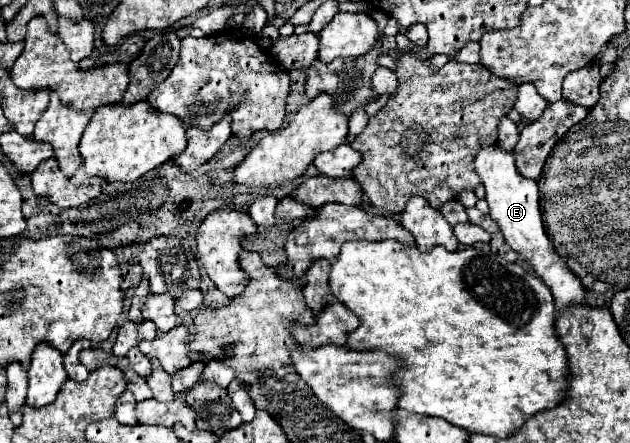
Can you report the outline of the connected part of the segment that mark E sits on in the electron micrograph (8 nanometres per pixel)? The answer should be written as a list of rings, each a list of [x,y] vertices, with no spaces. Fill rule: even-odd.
[[[500,146],[482,148],[476,158],[476,172],[482,178],[482,184],[486,188],[486,202],[490,206],[490,216],[500,226],[500,232],[504,234],[506,244],[516,250],[522,260],[526,260],[534,272],[542,278],[542,282],[550,288],[556,308],[562,312],[568,306],[584,306],[586,304],[586,290],[580,282],[580,278],[568,268],[568,264],[560,258],[560,254],[554,250],[550,238],[546,236],[542,212],[540,212],[540,196],[538,196],[538,184],[534,180],[528,180],[518,174],[512,152],[502,150]]]

